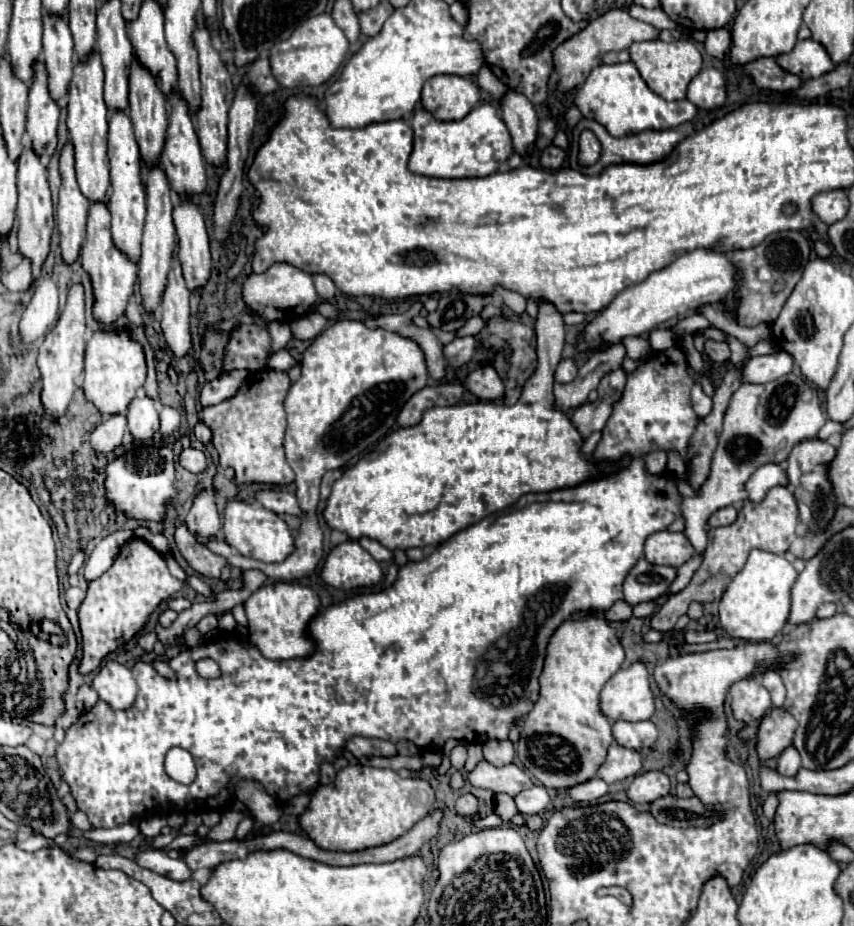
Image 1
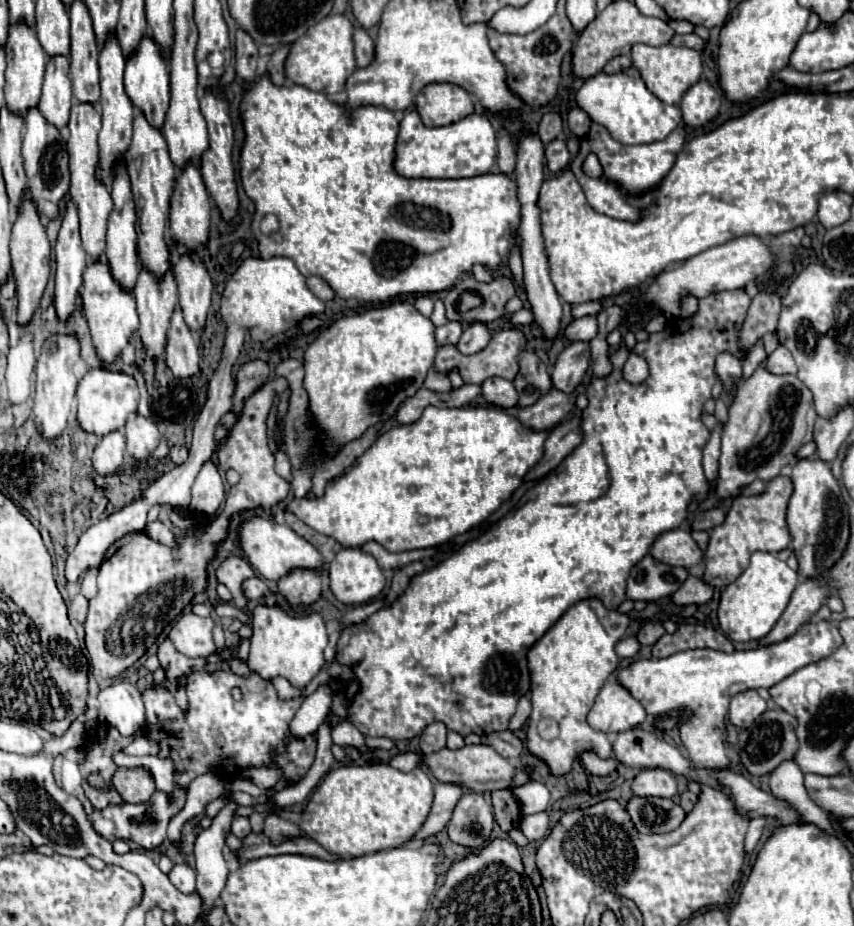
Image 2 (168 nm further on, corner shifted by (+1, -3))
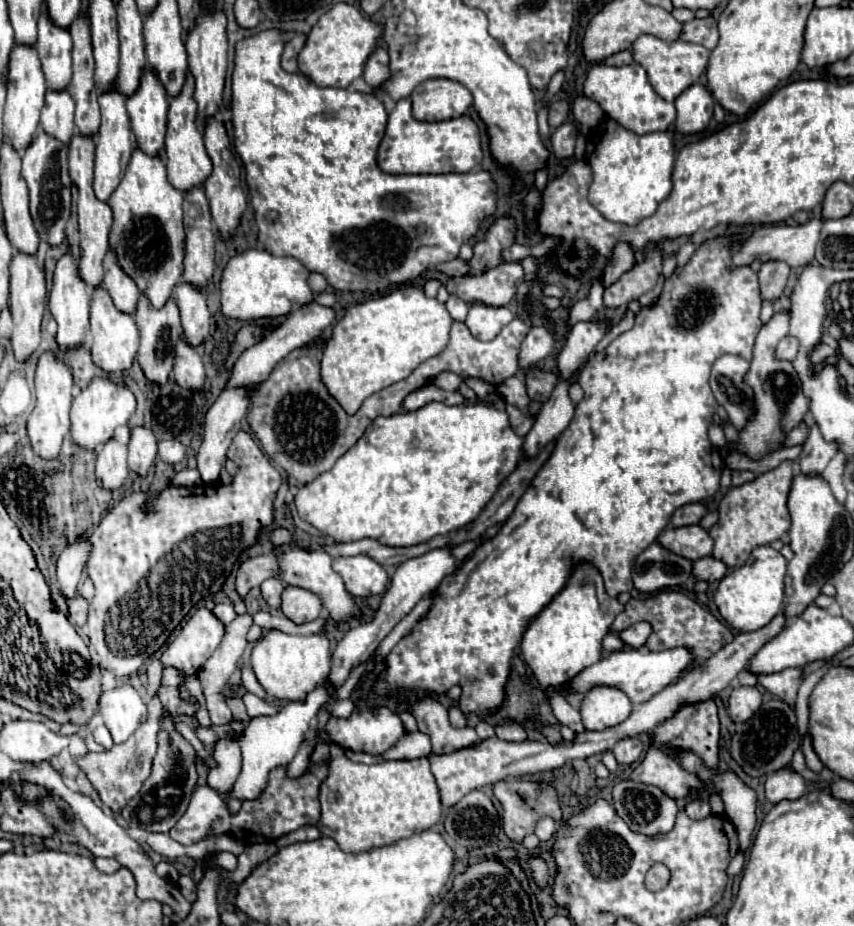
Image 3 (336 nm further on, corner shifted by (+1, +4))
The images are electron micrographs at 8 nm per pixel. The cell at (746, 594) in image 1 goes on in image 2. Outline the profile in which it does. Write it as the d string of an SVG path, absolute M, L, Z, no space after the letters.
M756 551L750 557L748 569L722 591L720 607L718 607L720 629L732 641L746 643L746 641L764 639L770 633L770 629L776 625L776 621L780 619L782 611L786 609L790 595L792 595L796 585L798 585L798 573L796 571L792 571L776 555Z

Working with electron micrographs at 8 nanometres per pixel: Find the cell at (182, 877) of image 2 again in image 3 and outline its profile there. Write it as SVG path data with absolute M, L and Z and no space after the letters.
M180 876L178 880L178 886L182 890L182 896L188 900L188 902L194 902L196 900L196 884L190 876Z

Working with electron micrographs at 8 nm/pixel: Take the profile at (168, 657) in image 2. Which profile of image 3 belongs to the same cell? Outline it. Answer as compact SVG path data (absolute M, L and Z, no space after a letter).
M164 668L162 676L162 690L160 690L160 702L162 702L162 724L158 732L158 752L152 760L152 772L148 780L142 784L140 794L136 794L128 806L120 812L128 828L144 828L148 832L162 832L168 834L170 828L178 822L178 818L186 812L192 792L196 788L196 750L192 744L176 730L176 708L180 704L178 698L178 684L182 684L186 678L176 668Z

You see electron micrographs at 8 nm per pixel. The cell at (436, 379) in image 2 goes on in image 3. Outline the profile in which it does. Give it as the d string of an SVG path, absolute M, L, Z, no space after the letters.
M442 372L434 378L434 384L446 392L456 392L464 380L454 372Z

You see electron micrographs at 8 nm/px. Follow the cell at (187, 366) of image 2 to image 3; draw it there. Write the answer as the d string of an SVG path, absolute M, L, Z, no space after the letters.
M182 338L176 344L176 364L174 364L174 376L176 382L182 388L188 388L192 392L202 392L204 388L204 366L198 356L198 352L188 346Z

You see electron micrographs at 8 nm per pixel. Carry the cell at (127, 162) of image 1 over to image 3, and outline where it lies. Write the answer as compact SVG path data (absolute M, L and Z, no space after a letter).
M108 250L106 258L104 258L104 272L106 272L104 286L106 286L106 290L110 290L114 306L118 310L122 310L124 314L134 314L140 292L138 292L134 280L118 266L112 250Z

